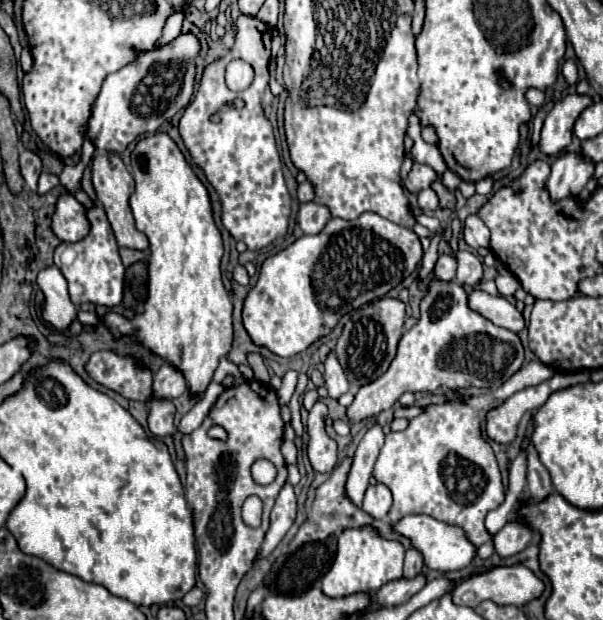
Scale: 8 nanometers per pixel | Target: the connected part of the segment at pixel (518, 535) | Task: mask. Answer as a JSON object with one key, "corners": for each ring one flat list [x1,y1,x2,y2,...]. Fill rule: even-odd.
{"corners":[[510,519,504,529,500,529,496,535,494,535,494,551,502,557,502,559,508,559,520,551,524,551,530,541,532,541,532,529,528,529,526,525]]}

